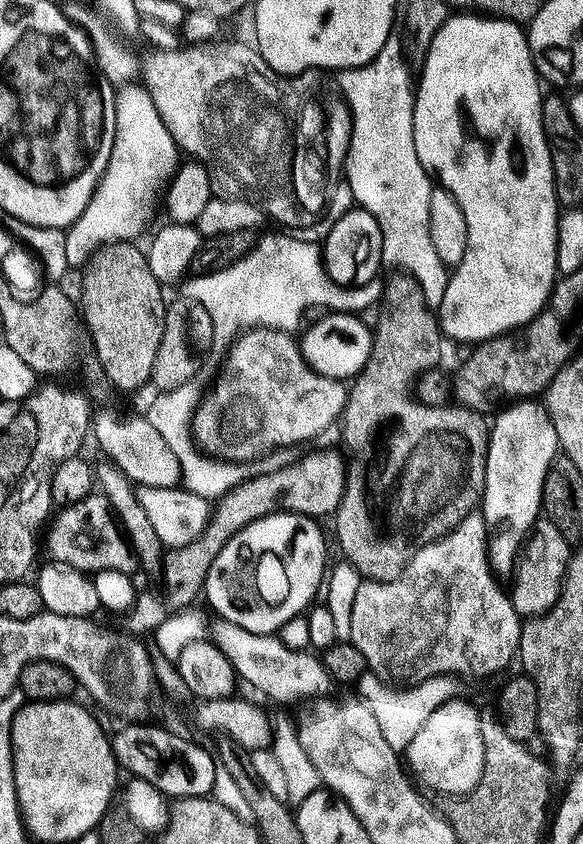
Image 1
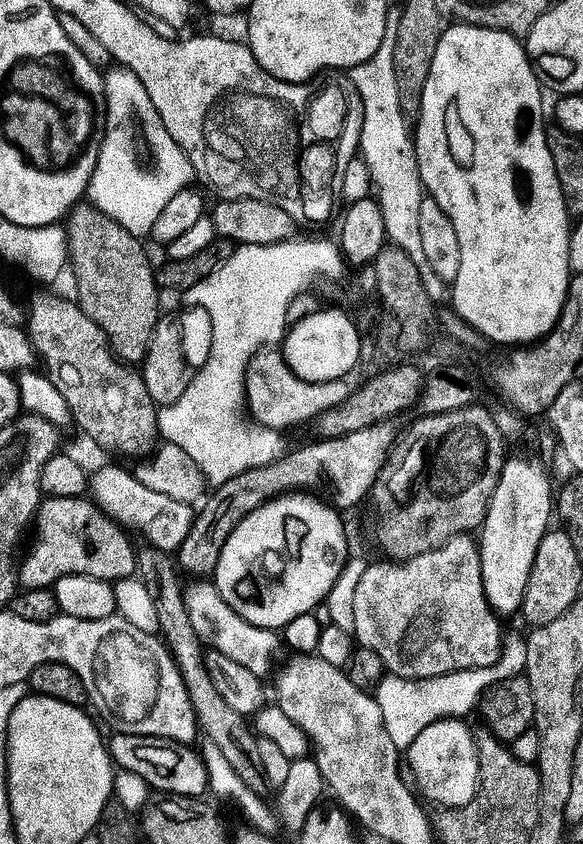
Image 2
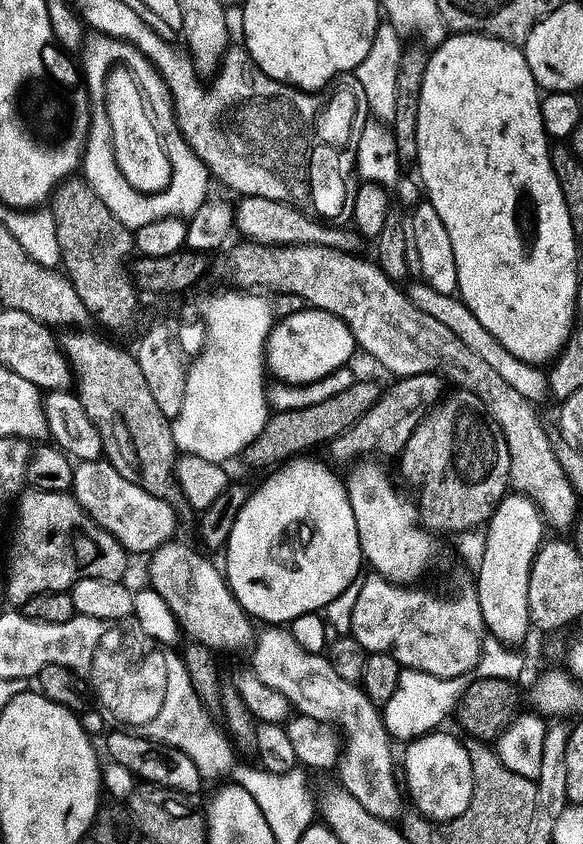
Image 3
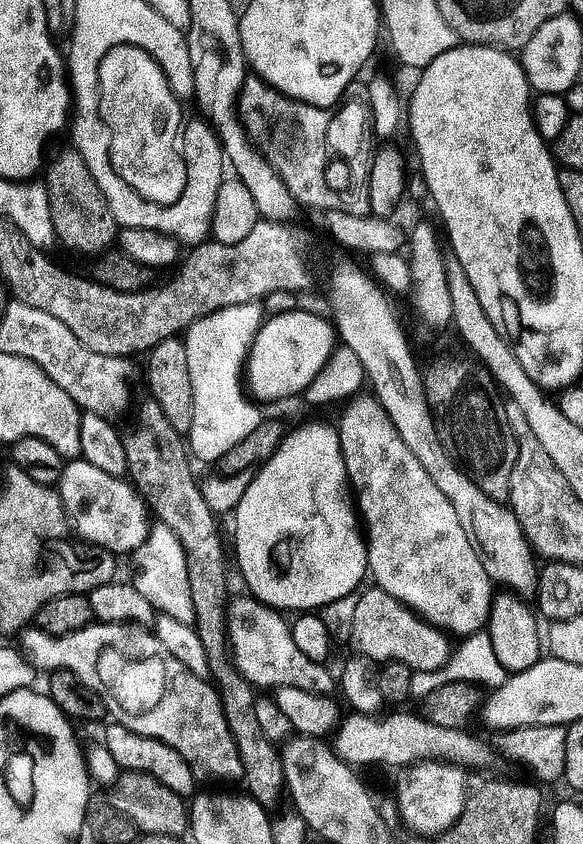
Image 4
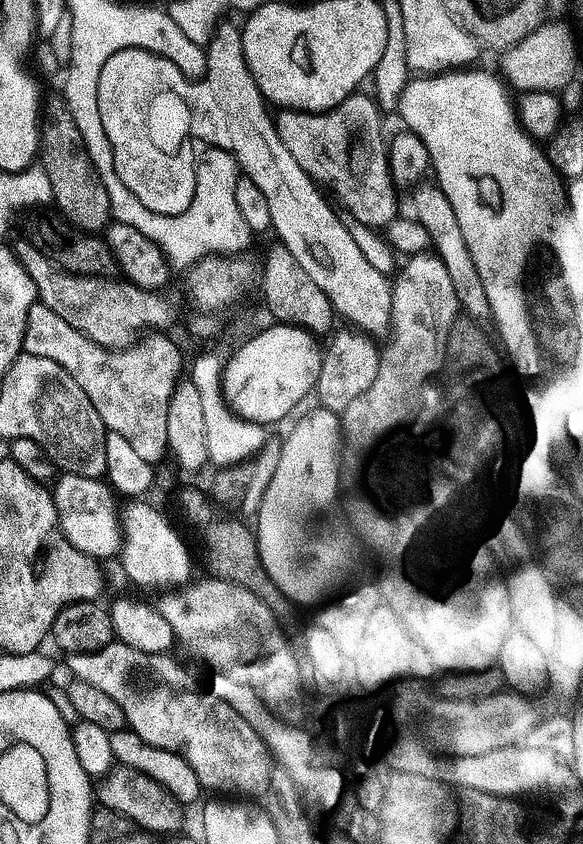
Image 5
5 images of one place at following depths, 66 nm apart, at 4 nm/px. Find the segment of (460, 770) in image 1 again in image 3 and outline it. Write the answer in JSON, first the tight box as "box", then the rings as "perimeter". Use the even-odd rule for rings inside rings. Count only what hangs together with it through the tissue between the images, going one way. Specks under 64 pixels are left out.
{"box":[402,732,474,822],"perimeter":[[[447,732],[429,733],[419,740],[413,741],[406,758],[402,760],[402,770],[406,772],[404,784],[409,799],[423,815],[436,822],[457,820],[466,810],[470,810],[470,802],[474,794],[473,762],[468,747],[446,734]]]}

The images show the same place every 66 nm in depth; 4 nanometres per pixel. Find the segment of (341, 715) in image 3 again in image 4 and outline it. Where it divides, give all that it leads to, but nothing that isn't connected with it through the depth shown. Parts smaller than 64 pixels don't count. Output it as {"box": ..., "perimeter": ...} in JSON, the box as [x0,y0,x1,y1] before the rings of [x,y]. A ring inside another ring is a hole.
{"box":[227,598,334,694],"perimeter":[[[251,598],[245,600],[233,599],[229,603],[227,609],[228,621],[228,638],[231,641],[231,655],[234,657],[236,669],[240,671],[241,675],[255,686],[257,689],[269,688],[275,690],[277,688],[301,688],[307,692],[314,692],[317,694],[331,693],[332,682],[334,686],[334,676],[327,672],[325,665],[318,661],[311,661],[300,650],[294,640],[292,633],[293,625],[286,622],[285,617],[277,612],[275,608],[267,608],[265,604]]]}

